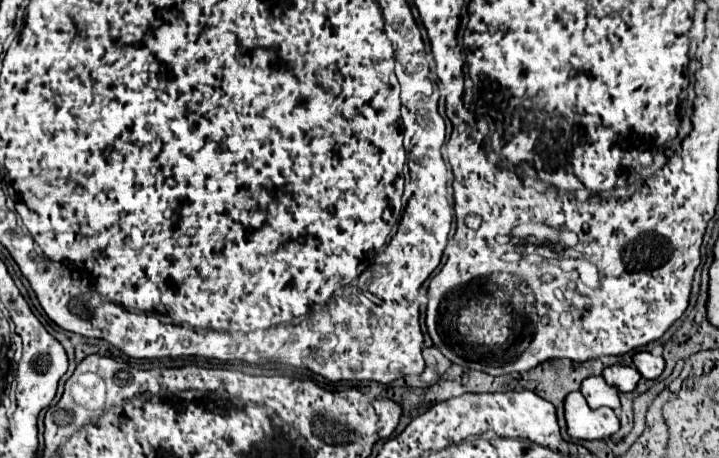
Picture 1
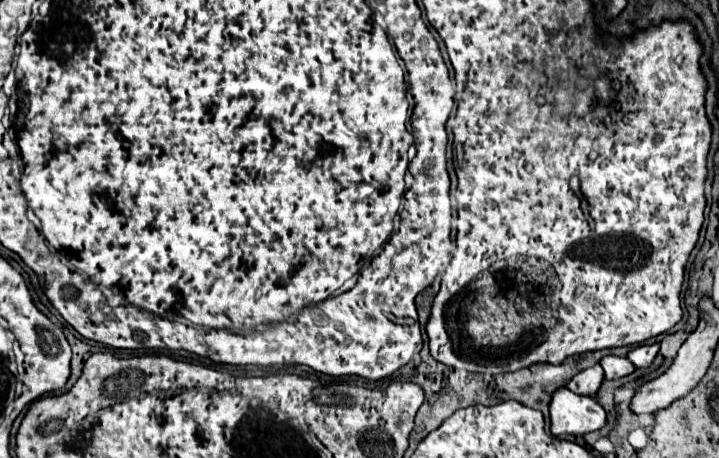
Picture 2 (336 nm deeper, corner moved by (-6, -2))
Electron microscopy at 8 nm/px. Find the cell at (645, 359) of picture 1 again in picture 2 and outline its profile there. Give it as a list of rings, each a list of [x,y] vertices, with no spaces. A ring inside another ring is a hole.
[[[642,344],[642,346],[636,346],[628,352],[628,360],[636,368],[644,368],[644,366],[652,364],[656,354],[658,354],[658,344]]]

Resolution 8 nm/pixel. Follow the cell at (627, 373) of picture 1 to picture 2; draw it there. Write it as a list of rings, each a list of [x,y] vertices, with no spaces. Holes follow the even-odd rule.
[[[604,356],[600,364],[602,364],[604,374],[606,374],[608,380],[628,376],[628,374],[632,374],[636,370],[628,358],[620,358],[620,356]]]

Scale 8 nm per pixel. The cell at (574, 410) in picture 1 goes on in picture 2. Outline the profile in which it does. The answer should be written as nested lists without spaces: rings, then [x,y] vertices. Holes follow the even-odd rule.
[[[558,388],[550,400],[550,432],[554,436],[600,430],[606,424],[604,408],[592,396],[574,394],[568,388]]]

